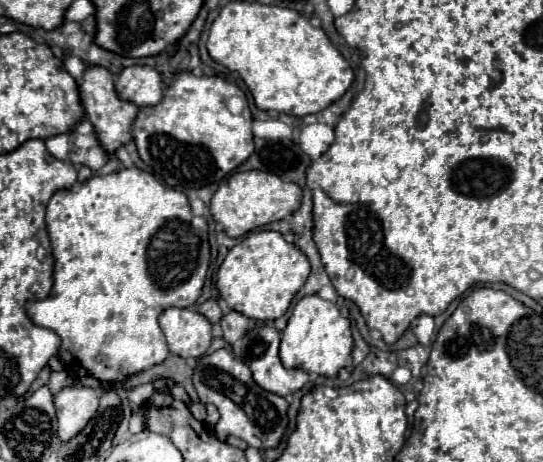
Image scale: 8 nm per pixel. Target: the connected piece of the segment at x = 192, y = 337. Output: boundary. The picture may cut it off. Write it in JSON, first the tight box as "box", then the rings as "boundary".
{"box":[159,308,211,358],"boundary":[[[169,308],[159,316],[167,346],[181,358],[201,358],[211,346],[211,322],[191,308]]]}

